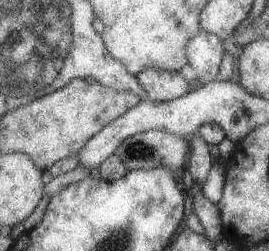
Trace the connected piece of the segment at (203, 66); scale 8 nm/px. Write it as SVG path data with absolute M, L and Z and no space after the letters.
M202 32L199 36L188 42L187 45L187 58L190 67L192 67L195 74L195 82L199 86L196 88L204 87L211 81L217 81L219 73L221 72L221 65L223 57L225 56L223 40L216 37L214 34Z

